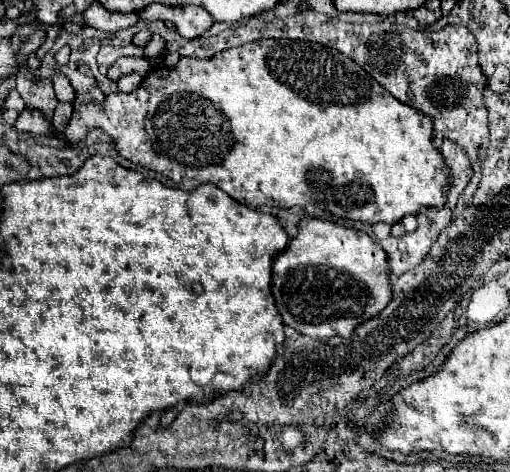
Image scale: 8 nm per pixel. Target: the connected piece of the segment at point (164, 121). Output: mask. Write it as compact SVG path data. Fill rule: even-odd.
M254 40L238 48L230 48L224 52L214 54L210 60L200 58L180 58L176 68L154 68L144 82L130 94L114 92L108 94L102 102L88 102L78 104L74 102L74 112L70 118L70 124L64 130L64 136L68 142L78 144L86 138L86 134L94 128L102 128L114 142L116 152L120 152L122 158L146 166L154 172L164 174L170 178L178 188L182 190L194 190L198 184L210 182L222 188L228 196L234 200L246 204L246 206L276 206L276 208L292 208L292 206L308 206L308 204L320 204L322 210L330 212L336 218L348 218L348 220L360 220L360 222L386 222L396 224L406 214L416 214L422 206L444 206L446 202L446 190L448 190L448 168L442 162L442 154L432 144L432 120L430 116L418 114L418 110L398 102L388 90L384 90L374 78L368 78L366 72L354 64L348 56L340 54L334 48L326 48L316 42L304 42L304 40Z

